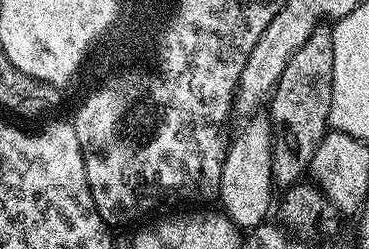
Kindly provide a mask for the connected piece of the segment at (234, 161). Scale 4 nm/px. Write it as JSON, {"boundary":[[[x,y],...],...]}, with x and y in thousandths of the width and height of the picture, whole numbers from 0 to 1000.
{"boundary":[[[678,466],[664,478],[667,510],[637,546],[612,590],[612,635],[602,647],[596,691],[596,755],[588,807],[602,811],[599,839],[615,876],[626,876],[634,904],[659,928],[675,932],[694,908],[724,888],[721,855],[734,855],[737,815],[745,807],[748,751],[737,707],[737,546],[732,542],[732,478],[721,466]]]}

